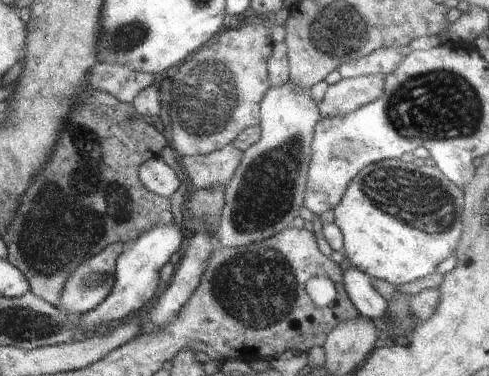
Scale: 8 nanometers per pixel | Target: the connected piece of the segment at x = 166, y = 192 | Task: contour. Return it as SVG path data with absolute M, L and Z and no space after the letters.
M159 156L149 158L142 163L139 177L150 192L166 199L170 199L180 186L176 172Z

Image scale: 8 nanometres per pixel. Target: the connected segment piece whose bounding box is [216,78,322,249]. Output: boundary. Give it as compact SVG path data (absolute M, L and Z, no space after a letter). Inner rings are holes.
M288 78L281 85L270 87L260 101L260 138L250 148L243 150L240 164L232 178L223 188L225 203L216 237L222 247L240 249L249 244L270 238L277 232L292 226L303 206L306 190L307 172L311 159L311 142L316 124L322 118L320 105L312 99L310 87L303 87Z

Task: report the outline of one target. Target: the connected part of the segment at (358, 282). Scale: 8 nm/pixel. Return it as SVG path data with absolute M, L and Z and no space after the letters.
M354 266L343 272L345 291L362 317L381 323L388 311L388 302L370 283L370 277Z

